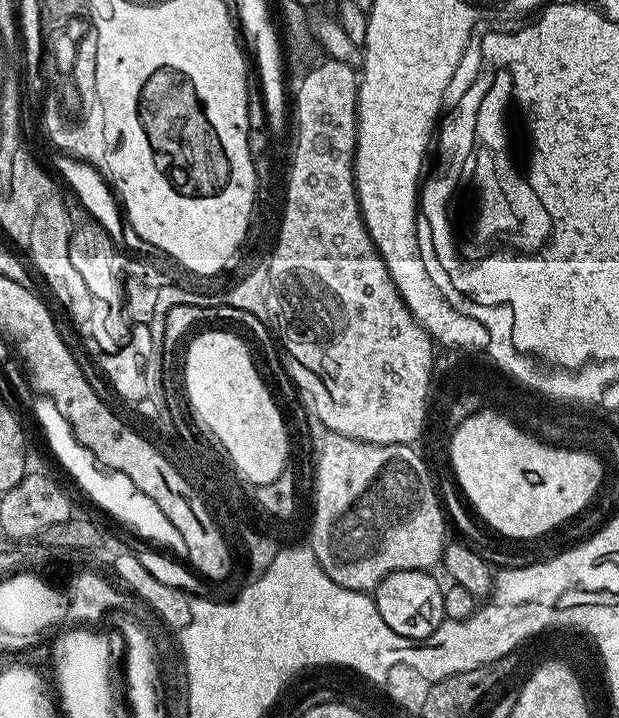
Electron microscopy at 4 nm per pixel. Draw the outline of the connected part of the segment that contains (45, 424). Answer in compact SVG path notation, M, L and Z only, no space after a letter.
M40 398L37 401L36 420L40 423L41 430L44 431L44 440L48 443L49 450L56 455L57 462L72 475L73 482L102 511L109 512L118 523L133 528L142 539L149 540L150 543L157 544L160 548L165 548L172 556L187 557L186 542L181 532L170 523L170 518L166 518L166 514L162 514L162 510L158 510L158 502L142 494L142 490L138 490L138 486L134 486L134 482L130 482L126 474L109 472L107 468L100 467L94 454L86 450L82 442L78 442L78 438L72 432L70 422L66 422L66 418L60 413L58 406L54 406L52 400Z

